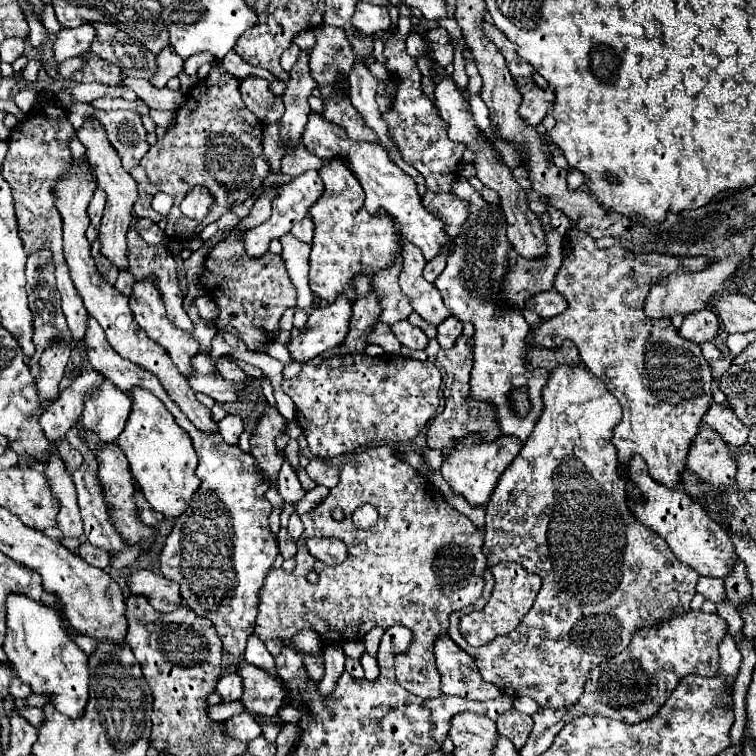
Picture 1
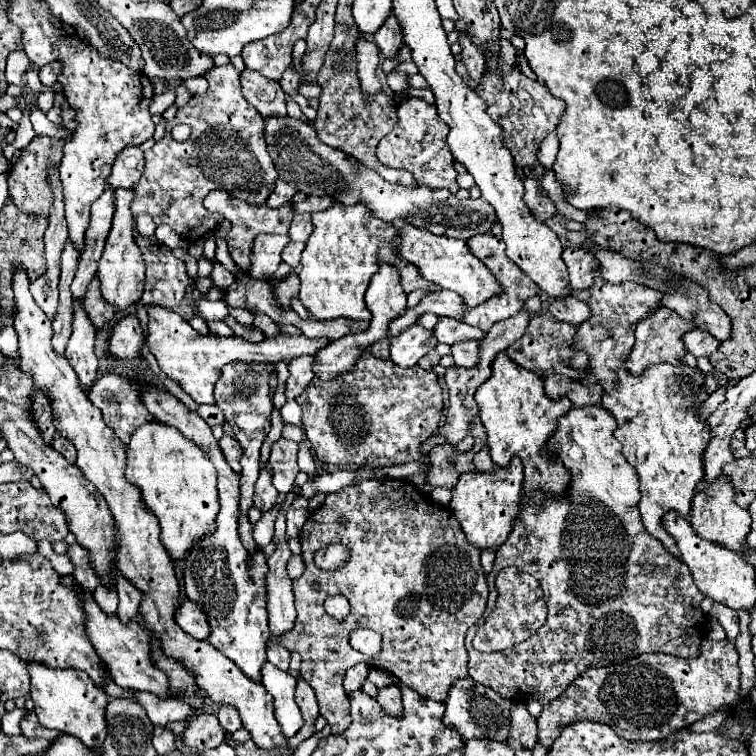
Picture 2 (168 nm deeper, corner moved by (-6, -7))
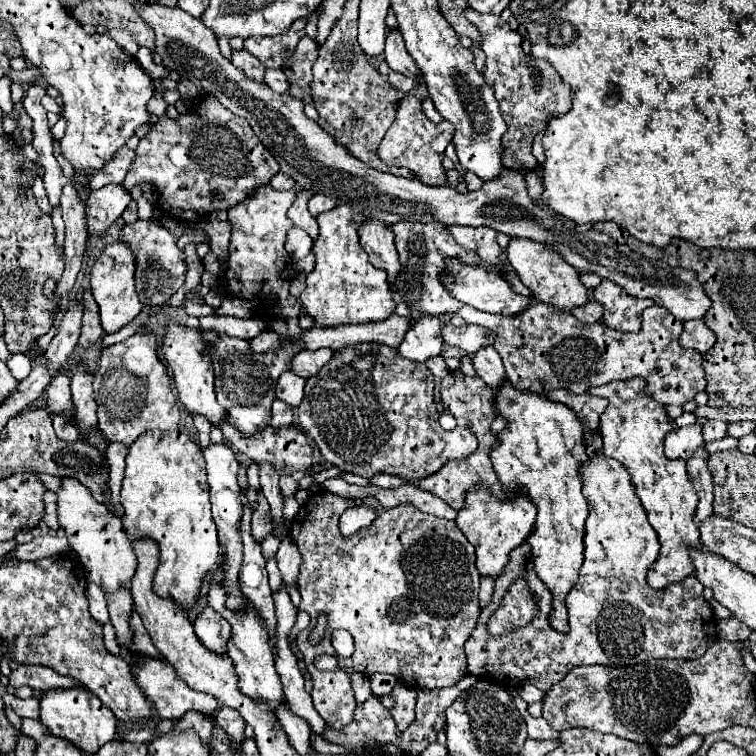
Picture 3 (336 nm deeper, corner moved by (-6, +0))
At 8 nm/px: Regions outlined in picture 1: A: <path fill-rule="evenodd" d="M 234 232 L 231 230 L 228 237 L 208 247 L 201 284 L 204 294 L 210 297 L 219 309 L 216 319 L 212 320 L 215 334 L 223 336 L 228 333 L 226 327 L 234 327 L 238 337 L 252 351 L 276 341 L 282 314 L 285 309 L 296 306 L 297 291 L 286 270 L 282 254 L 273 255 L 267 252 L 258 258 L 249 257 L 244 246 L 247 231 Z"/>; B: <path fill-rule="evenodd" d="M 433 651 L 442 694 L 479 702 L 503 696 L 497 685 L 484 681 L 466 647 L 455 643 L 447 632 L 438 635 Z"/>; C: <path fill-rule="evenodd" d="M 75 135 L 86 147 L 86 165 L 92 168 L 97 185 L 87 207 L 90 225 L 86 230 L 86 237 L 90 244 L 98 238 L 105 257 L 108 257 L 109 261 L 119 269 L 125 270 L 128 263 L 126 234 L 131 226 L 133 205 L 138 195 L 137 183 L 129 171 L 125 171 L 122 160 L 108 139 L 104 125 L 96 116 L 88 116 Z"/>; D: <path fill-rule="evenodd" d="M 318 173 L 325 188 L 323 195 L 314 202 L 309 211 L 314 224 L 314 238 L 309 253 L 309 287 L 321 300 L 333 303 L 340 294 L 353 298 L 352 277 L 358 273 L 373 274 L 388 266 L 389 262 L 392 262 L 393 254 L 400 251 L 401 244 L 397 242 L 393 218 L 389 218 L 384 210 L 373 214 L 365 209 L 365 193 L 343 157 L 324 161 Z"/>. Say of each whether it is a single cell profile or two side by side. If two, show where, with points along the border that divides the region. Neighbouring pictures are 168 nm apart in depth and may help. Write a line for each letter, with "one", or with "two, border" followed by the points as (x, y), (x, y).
A: one
B: one
C: two, border (97, 188), (99, 187), (106, 196), (98, 237)
D: one

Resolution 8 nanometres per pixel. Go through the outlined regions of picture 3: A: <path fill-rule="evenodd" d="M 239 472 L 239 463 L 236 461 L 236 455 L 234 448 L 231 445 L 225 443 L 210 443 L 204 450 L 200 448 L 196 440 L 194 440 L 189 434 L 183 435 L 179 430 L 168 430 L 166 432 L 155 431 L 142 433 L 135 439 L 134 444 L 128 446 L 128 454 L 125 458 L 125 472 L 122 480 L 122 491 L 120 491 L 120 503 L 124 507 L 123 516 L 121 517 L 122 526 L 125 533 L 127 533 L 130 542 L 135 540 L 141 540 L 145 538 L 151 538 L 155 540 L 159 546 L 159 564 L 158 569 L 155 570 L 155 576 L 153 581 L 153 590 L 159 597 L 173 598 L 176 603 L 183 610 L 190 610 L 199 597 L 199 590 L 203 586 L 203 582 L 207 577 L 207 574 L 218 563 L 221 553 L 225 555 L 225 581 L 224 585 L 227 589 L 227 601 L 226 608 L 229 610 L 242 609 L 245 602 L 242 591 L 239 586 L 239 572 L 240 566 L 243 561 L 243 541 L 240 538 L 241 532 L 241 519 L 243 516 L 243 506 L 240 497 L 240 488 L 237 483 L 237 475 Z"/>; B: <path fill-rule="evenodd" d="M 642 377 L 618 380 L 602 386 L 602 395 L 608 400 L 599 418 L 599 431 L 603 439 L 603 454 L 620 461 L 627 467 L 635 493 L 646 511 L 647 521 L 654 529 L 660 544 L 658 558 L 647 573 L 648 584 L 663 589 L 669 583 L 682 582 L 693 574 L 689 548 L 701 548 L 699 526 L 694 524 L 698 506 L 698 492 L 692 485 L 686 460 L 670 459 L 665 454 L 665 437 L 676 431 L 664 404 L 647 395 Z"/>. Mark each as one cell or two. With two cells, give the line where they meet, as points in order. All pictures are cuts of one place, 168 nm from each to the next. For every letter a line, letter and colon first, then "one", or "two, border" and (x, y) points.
A: two, border (203, 450), (202, 455), (209, 486), (211, 515), (217, 529), (221, 552)
B: one

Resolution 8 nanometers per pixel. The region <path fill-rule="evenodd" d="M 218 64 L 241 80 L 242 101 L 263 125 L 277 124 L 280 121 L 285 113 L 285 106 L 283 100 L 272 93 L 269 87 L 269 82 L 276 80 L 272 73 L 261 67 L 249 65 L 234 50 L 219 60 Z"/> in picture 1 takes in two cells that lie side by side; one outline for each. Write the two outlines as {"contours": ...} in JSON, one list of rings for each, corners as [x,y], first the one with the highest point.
{"contours":[[[[231,50],[222,60],[218,61],[219,66],[223,66],[223,69],[227,69],[229,73],[234,75],[234,77],[242,80],[249,76],[258,76],[261,79],[265,79],[268,82],[273,82],[276,80],[276,77],[262,69],[261,67],[254,67],[246,63],[236,51]]],[[[258,76],[241,80],[240,93],[246,108],[263,123],[278,123],[285,113],[283,100],[272,93],[269,82]]]]}

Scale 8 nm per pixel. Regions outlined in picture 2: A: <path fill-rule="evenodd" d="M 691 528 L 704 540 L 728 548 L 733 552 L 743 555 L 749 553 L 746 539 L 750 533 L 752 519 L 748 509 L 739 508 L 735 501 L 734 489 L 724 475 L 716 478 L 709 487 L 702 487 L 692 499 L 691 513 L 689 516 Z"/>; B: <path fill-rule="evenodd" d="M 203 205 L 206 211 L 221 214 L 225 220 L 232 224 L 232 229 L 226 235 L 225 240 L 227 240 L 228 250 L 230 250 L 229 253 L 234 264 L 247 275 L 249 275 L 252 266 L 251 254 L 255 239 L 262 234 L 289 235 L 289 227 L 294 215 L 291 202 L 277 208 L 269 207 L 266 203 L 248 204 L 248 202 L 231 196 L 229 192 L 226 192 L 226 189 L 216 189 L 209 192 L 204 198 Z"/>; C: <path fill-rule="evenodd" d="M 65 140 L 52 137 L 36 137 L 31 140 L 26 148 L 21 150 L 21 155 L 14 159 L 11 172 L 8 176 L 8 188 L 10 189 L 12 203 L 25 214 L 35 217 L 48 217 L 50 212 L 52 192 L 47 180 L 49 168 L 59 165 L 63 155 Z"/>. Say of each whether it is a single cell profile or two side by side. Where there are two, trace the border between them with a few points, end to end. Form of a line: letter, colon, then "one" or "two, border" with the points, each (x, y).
A: one
B: one
C: one

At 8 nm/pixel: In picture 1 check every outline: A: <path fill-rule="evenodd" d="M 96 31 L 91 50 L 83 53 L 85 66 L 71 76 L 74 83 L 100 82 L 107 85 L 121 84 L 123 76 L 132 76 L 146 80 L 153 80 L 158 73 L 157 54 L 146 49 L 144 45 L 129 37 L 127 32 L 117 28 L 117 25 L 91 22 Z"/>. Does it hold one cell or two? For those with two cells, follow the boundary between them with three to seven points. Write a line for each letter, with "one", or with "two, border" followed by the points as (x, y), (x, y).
A: two, border (91, 49), (100, 59), (115, 64), (123, 75)

